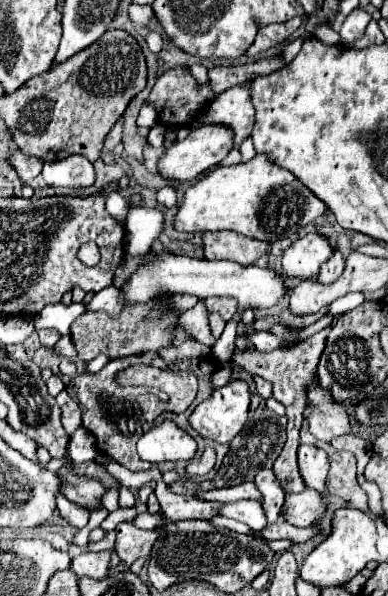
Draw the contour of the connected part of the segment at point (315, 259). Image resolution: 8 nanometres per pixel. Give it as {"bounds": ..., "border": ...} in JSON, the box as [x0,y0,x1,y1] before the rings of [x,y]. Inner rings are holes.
{"bounds":[282,233,332,279],"border":[[[308,233],[306,237],[292,243],[282,255],[282,269],[288,277],[310,279],[318,275],[320,265],[332,255],[332,247],[318,233]]]}

